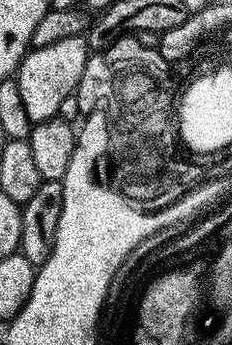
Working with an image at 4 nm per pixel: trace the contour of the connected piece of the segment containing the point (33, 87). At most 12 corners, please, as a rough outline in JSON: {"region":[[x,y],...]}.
{"region":[[83,36],[31,48],[17,71],[33,124],[79,87]]}

